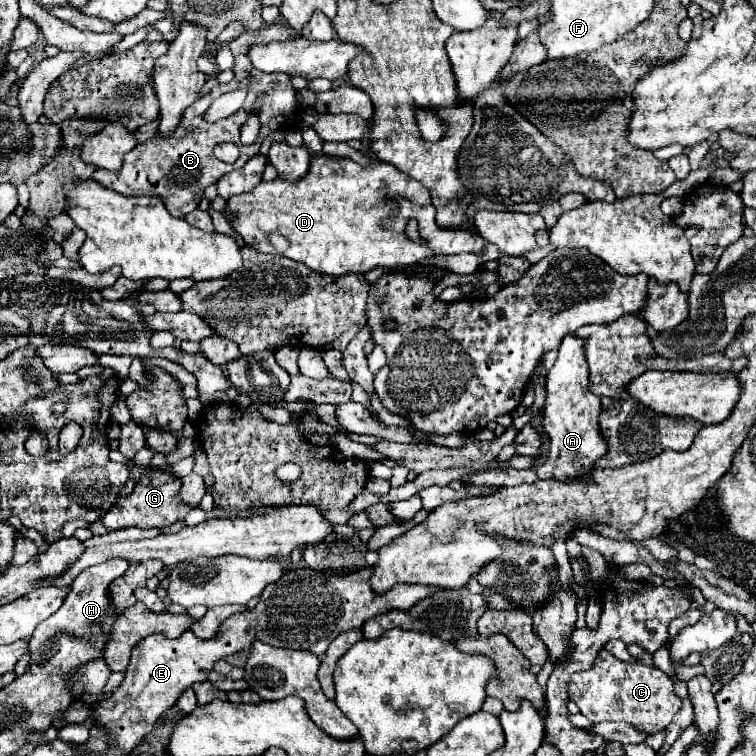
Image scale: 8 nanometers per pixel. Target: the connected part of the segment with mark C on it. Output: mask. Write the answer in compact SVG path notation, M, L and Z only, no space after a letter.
M602 649L590 671L570 675L568 697L580 707L580 713L590 721L626 721L646 735L654 735L666 725L680 709L680 697L672 691L672 679L658 667L642 663L626 663Z

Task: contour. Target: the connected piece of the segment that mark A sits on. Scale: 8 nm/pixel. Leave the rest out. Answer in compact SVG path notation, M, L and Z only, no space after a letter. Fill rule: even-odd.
M566 335L558 349L558 359L546 377L546 405L544 405L544 431L550 439L548 459L532 469L492 469L472 475L470 483L490 483L500 487L534 483L536 479L570 479L586 475L592 469L594 459L606 453L606 441L600 435L598 413L600 399L588 391L588 361L586 361L586 339Z

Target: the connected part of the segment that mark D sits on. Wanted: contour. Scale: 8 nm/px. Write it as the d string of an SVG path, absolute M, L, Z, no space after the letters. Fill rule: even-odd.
M314 155L312 157L312 163L310 163L310 175L306 179L300 179L298 183L286 183L284 179L278 179L278 177L274 181L262 181L262 183L258 183L258 187L254 187L254 191L248 191L246 195L236 195L234 199L230 199L228 201L228 211L232 211L232 213L238 215L232 221L232 229L242 235L242 239L246 241L246 245L254 247L260 253L278 253L278 255L290 257L292 261L304 263L306 267L310 267L316 273L332 275L332 277L340 277L340 275L346 275L346 273L360 273L360 275L364 275L364 273L368 273L374 267L384 267L384 269L390 269L390 271L400 271L400 269L408 269L408 267L414 267L416 265L416 271L418 271L420 269L420 261L424 261L424 259L438 257L438 255L456 255L456 253L482 255L484 253L484 245L486 245L486 239L482 239L478 233L464 231L464 229L444 229L444 227L438 227L436 225L436 219L434 219L434 207L430 203L430 193L426 191L426 187L418 185L418 181L410 179L406 173L398 171L394 165L382 163L382 161L372 161L370 167L362 167L362 165L354 163L352 159L338 159L338 157L328 157L328 155ZM410 219L416 219L418 221L418 231L420 231L420 239L422 239L420 243L410 241L408 235L406 235L406 225L408 225Z

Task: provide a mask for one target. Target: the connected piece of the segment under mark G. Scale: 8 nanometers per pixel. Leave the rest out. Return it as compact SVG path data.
M146 467L136 481L130 495L124 495L114 503L114 507L106 513L102 519L102 525L108 531L126 529L126 527L140 527L140 529L152 529L152 527L168 527L178 519L184 519L190 511L188 505L184 505L178 497L180 491L180 479L172 475L170 471L164 471L160 467Z

